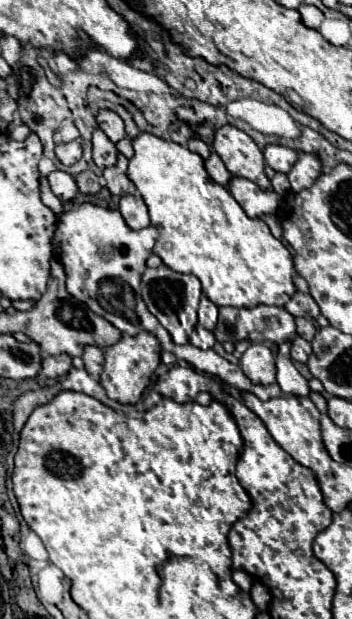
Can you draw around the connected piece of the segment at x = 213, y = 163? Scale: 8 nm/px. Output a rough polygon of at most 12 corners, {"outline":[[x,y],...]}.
{"outline":[[216,152],[206,160],[210,178],[220,186],[228,186],[232,174]]}

